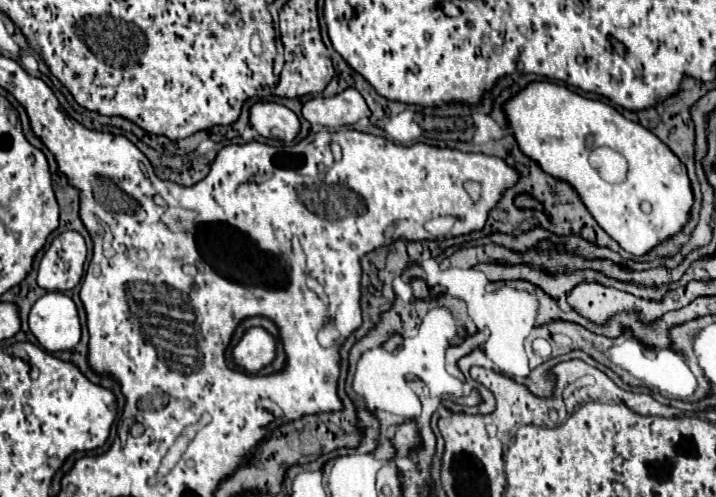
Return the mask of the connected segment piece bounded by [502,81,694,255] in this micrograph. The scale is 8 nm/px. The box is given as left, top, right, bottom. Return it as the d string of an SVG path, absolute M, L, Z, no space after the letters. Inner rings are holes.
M534 81L534 83L528 83L524 89L520 89L516 95L512 95L510 99L506 99L502 103L502 113L506 117L508 127L514 131L514 139L520 151L532 161L536 161L544 173L558 177L560 181L566 181L568 185L572 185L572 189L580 195L590 215L598 221L598 225L614 241L618 241L620 247L626 249L628 253L644 255L654 245L658 245L662 239L678 233L684 227L688 219L688 211L694 201L690 181L686 175L686 167L654 133L644 129L640 123L626 119L612 105L576 95L564 85L556 85L548 81ZM592 145L610 147L628 161L628 173L622 183L606 183L600 175L596 175L596 169L590 165L590 159L588 159ZM644 201L650 203L650 213L644 213L640 209Z

